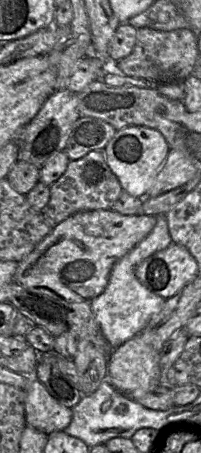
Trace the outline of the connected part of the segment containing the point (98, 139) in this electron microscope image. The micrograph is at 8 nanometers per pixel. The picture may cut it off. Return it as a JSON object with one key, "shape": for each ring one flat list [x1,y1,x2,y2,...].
{"shape":[[80,116,74,123,63,152,69,160,78,160,95,150,104,150,117,130,110,124]]}

